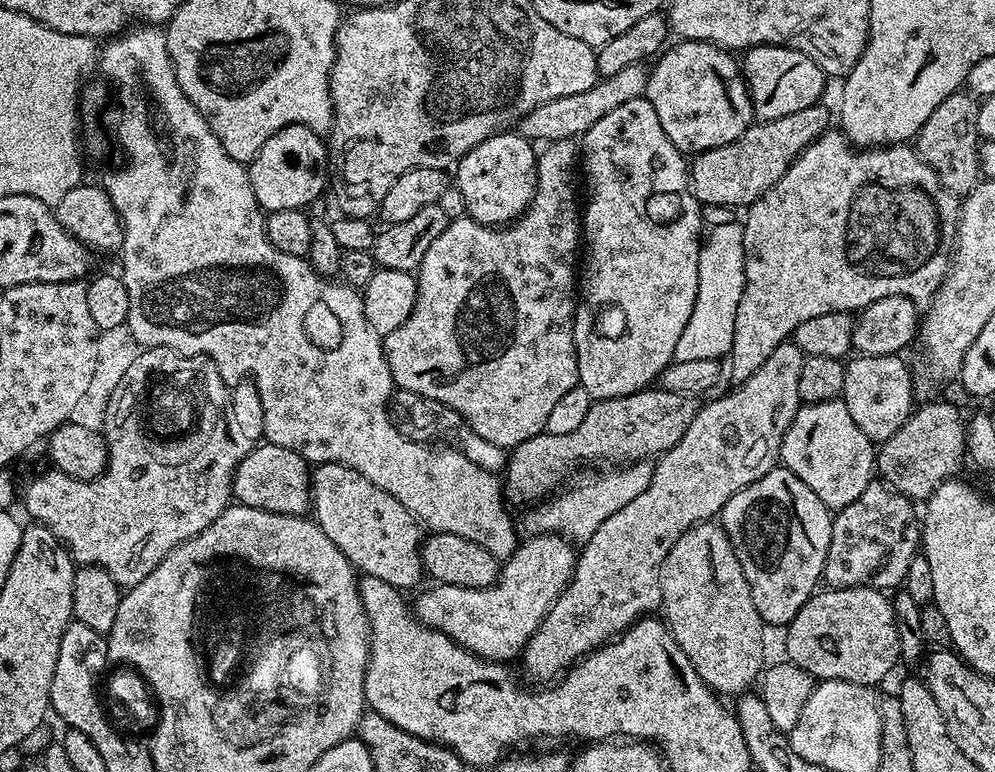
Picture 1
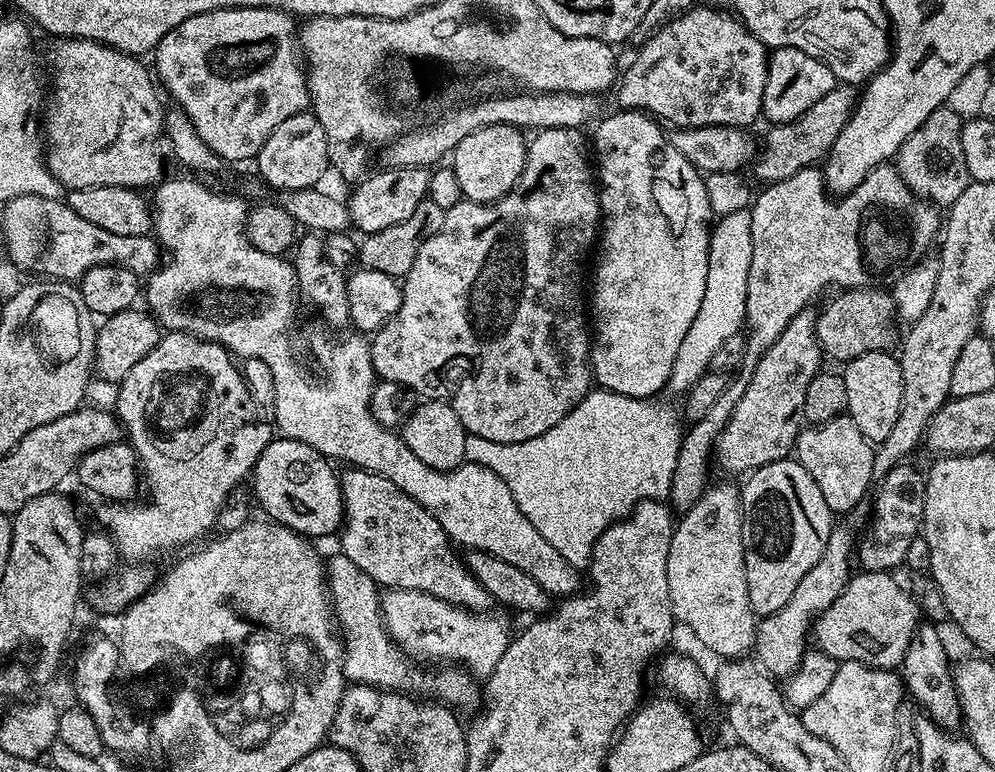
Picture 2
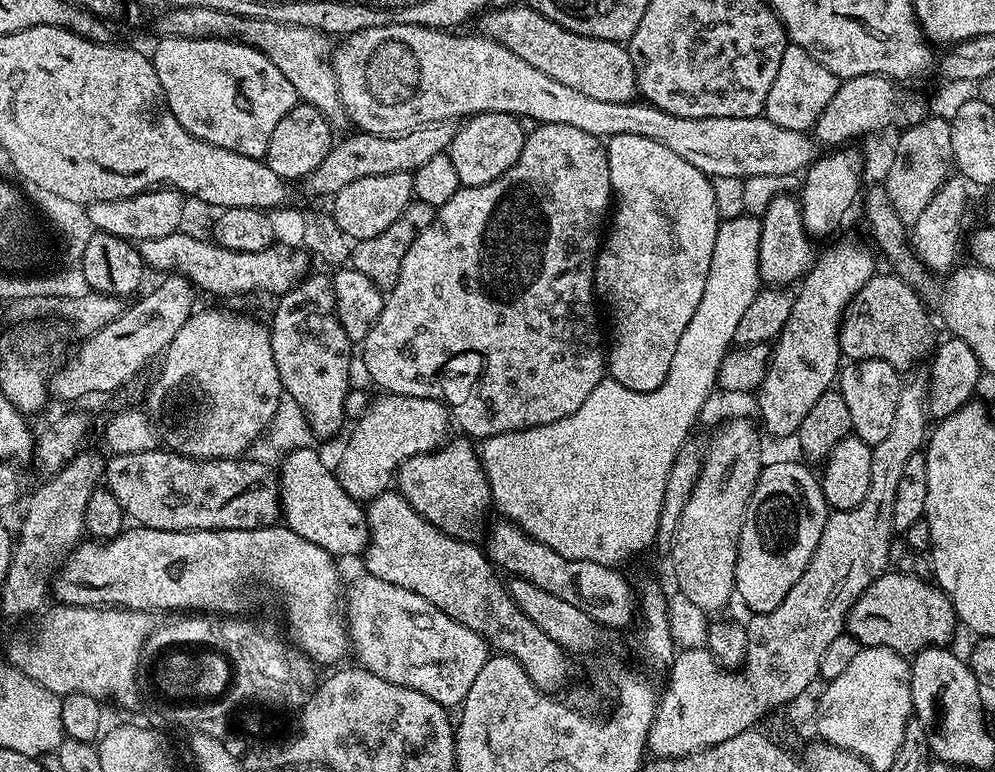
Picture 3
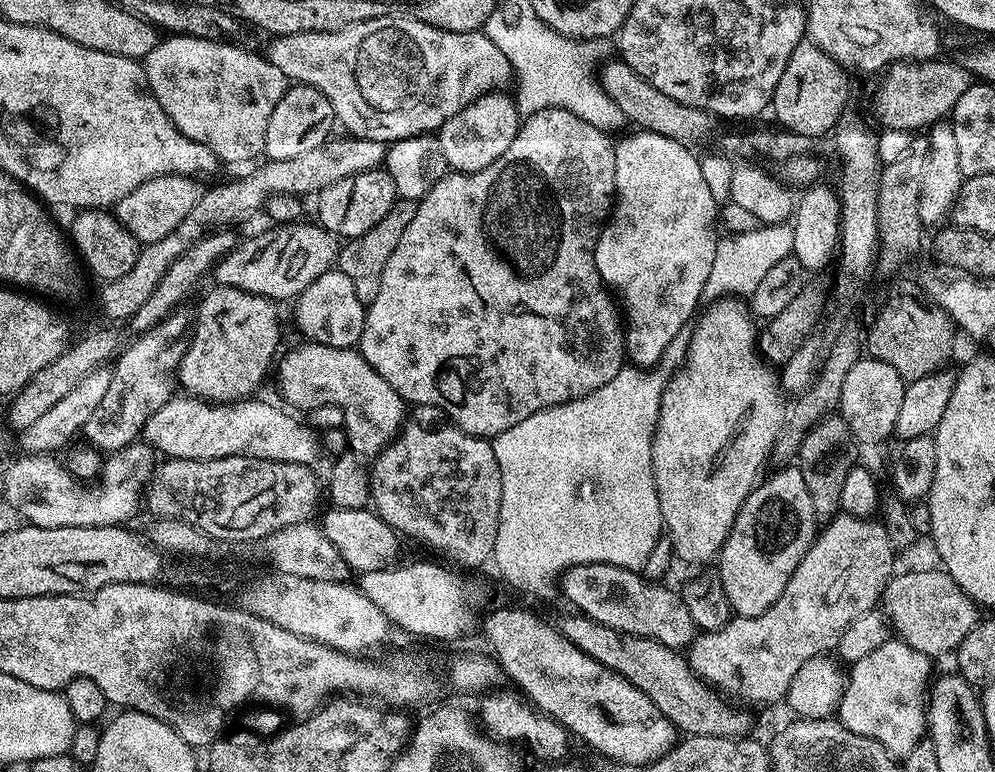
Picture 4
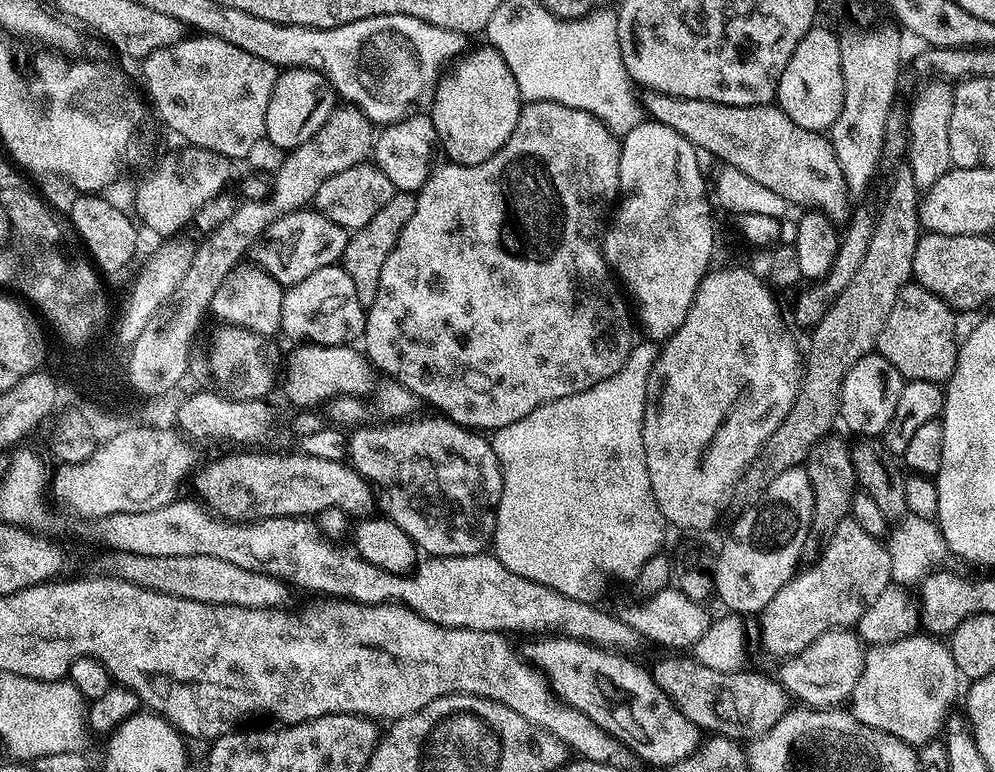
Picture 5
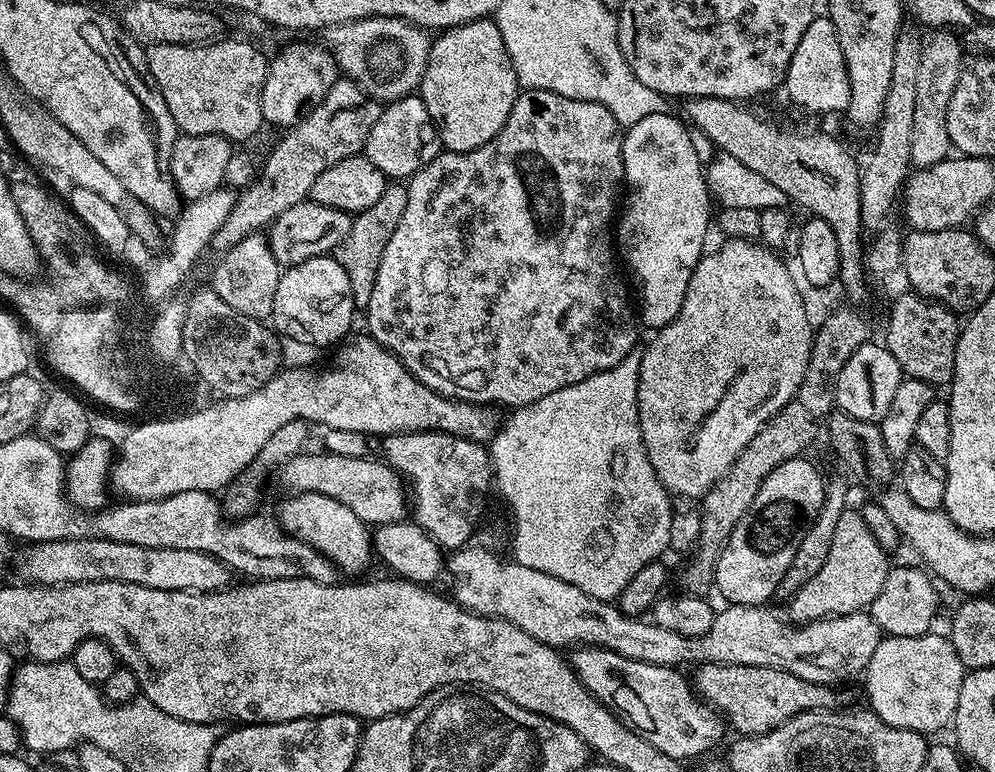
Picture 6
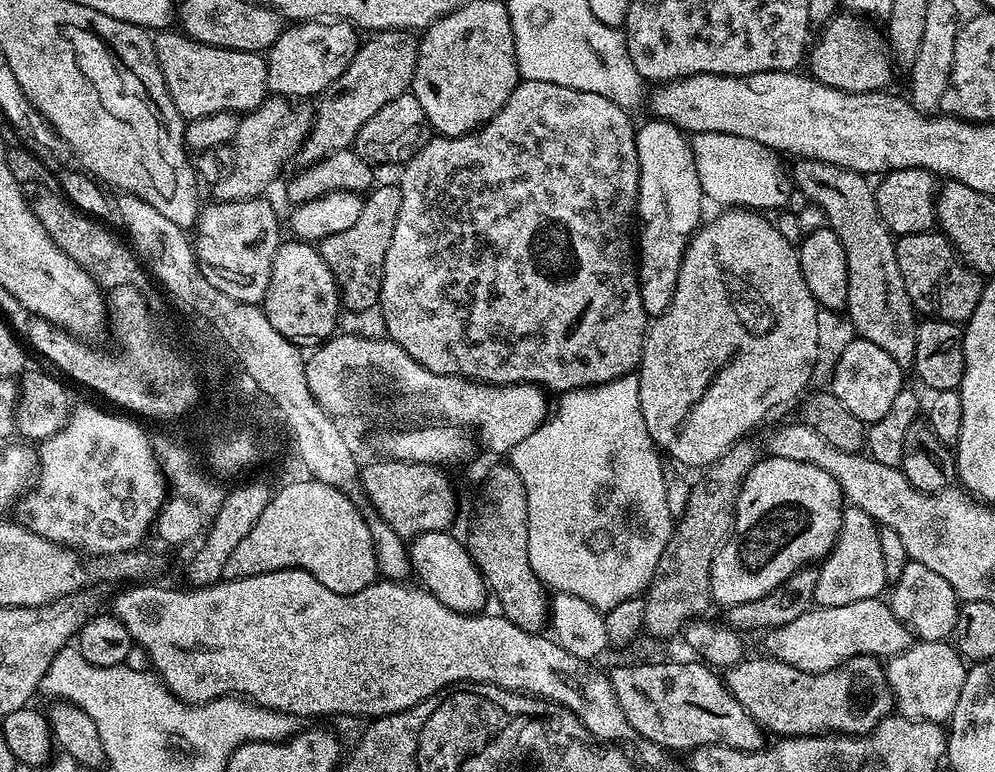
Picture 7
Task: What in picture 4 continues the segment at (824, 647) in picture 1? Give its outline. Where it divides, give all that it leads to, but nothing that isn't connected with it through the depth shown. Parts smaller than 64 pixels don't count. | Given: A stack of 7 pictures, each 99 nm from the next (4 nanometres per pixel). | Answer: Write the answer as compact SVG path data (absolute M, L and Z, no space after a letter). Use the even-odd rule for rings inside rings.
M943 570L928 573L900 572L893 575L884 588L882 611L891 631L899 639L914 646L914 650L926 654L929 658L944 656L947 652L948 655L955 653L956 649L960 647L962 638L966 638L966 634L970 634L970 630L974 630L974 626L978 623L978 615L976 616L978 605L956 585L954 578L950 578L948 573Z

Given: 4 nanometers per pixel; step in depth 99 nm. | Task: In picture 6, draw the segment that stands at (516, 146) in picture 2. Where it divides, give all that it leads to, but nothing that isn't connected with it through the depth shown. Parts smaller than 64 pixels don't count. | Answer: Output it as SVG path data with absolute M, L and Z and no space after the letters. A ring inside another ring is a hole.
M485 18L459 24L457 28L445 28L437 36L440 37L432 40L418 95L426 102L426 110L430 110L441 145L449 152L473 152L486 146L486 142L494 139L498 130L506 126L506 118L510 118L510 110L514 110L514 102L521 91L520 81L516 78L506 42L502 42L502 30L498 30L495 19Z

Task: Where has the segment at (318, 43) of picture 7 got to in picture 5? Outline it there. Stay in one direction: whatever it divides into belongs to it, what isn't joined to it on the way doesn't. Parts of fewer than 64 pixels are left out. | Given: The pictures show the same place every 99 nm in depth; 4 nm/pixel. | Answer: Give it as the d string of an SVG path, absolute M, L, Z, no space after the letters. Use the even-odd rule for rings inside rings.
M286 68L277 75L274 94L270 94L270 106L266 106L264 135L267 143L276 148L291 150L310 142L318 130L338 107L338 97L332 84L321 72L313 68Z

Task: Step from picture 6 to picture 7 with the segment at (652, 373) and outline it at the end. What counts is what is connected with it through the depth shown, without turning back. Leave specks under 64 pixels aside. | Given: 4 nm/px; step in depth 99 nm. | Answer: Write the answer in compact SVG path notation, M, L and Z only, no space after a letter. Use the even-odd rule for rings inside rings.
M724 210L720 213L722 214L717 220L712 220L709 224L707 221L688 243L688 249L682 258L682 270L678 270L678 286L674 290L674 298L667 310L651 321L644 337L644 349L640 355L638 369L638 402L642 410L642 422L646 422L650 438L669 461L677 460L672 462L677 465L685 464L688 468L696 468L695 470L703 470L718 458L722 458L722 454L726 454L726 450L730 450L734 442L745 439L751 433L748 431L767 412L772 412L779 404L794 399L808 383L812 384L816 360L822 351L822 316L821 313L816 313L818 305L810 294L810 286L806 286L806 278L802 278L797 245L787 241L779 233L775 223L771 219L768 221L768 216L759 211Z

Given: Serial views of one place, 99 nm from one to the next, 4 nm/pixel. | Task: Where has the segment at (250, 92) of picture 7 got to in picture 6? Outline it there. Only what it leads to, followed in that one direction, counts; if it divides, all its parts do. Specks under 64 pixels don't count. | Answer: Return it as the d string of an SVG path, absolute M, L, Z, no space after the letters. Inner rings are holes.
M217 38L206 44L154 44L147 49L150 74L174 118L177 129L185 136L218 134L227 140L248 140L264 124L262 86L266 82L269 57L263 56L244 40Z

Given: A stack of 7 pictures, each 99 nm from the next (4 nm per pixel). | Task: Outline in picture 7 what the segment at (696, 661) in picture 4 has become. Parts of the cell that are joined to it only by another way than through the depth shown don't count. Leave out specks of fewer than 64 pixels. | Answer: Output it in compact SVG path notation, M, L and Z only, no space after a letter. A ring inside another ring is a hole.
M845 507L836 545L823 557L819 565L818 586L814 586L814 598L819 607L847 606L850 602L874 599L881 595L884 584L889 583L886 566L882 566L882 546L878 543L881 525L866 510Z

